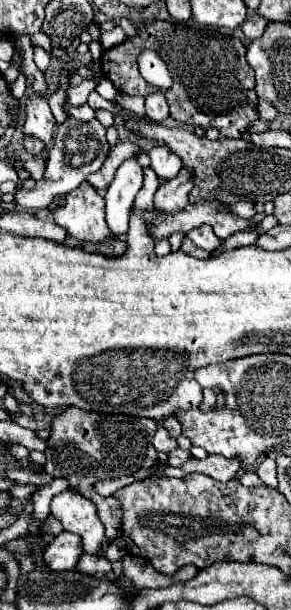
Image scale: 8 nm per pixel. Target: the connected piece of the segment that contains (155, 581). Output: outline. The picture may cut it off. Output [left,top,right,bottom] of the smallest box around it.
[123,553,197,589]

